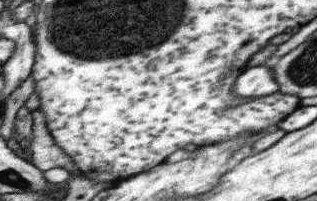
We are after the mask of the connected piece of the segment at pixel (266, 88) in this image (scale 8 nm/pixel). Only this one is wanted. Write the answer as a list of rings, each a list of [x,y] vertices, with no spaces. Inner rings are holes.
[[[248,67],[232,82],[232,97],[262,97],[278,91],[270,67]]]

